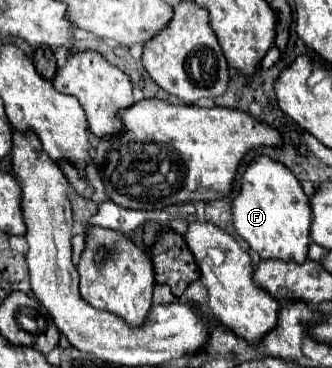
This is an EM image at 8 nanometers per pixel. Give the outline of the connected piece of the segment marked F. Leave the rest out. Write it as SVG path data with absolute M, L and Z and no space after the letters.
M258 155L252 163L244 169L244 185L240 187L238 195L232 201L232 221L234 229L246 243L262 257L262 259L282 259L282 261L306 261L306 251L310 245L310 199L302 191L300 181L294 177L290 169L282 163L272 161L268 155Z

